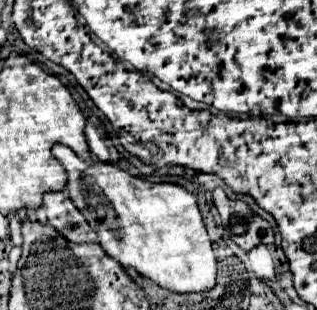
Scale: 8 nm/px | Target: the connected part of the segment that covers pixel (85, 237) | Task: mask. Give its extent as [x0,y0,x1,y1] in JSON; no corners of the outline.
[43,192,97,242]

